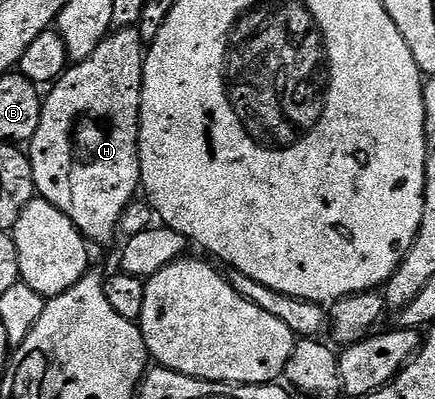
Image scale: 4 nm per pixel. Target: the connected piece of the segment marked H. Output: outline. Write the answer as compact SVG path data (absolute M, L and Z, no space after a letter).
M139 28L117 29L108 34L98 47L84 61L77 61L64 70L64 74L57 79L55 85L47 90L43 98L42 119L38 119L38 131L34 131L32 140L27 142L26 152L32 170L36 192L43 200L49 201L58 211L62 211L78 227L78 231L89 242L104 245L112 236L117 236L118 226L126 207L131 201L137 200L140 184L140 92L144 86L144 59L146 56L146 43L140 38Z

